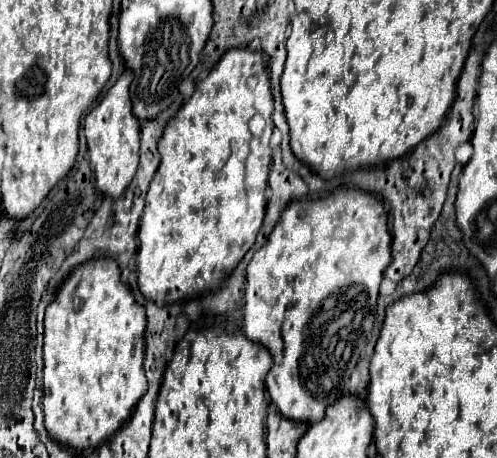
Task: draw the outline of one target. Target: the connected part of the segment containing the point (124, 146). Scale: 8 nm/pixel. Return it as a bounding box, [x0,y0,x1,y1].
[83,70,139,198]

